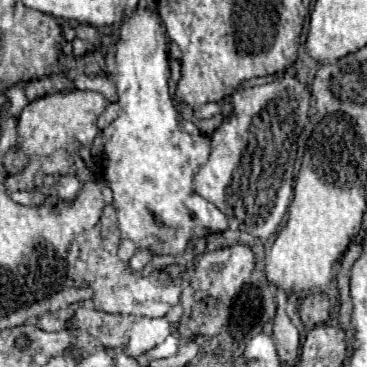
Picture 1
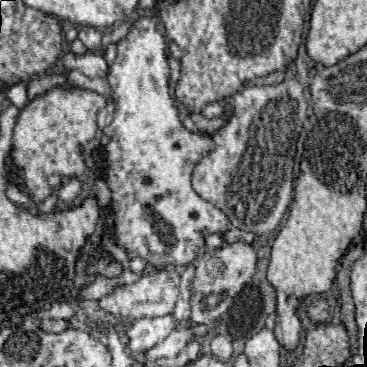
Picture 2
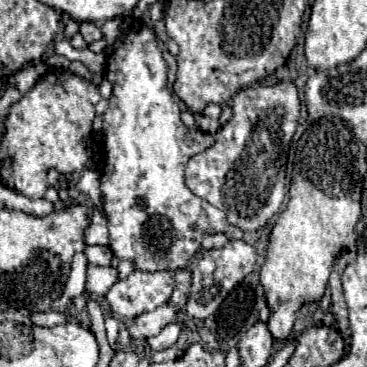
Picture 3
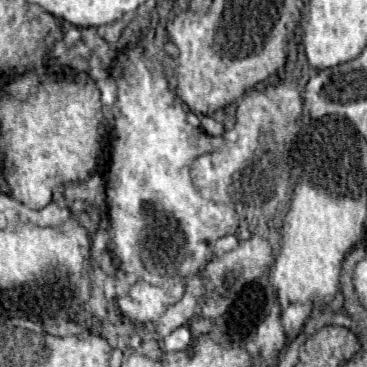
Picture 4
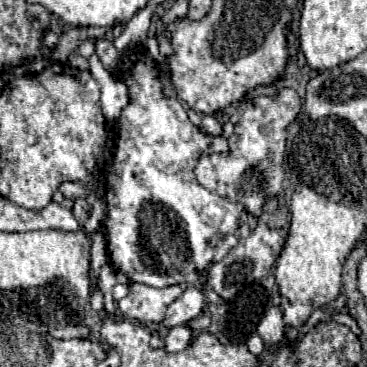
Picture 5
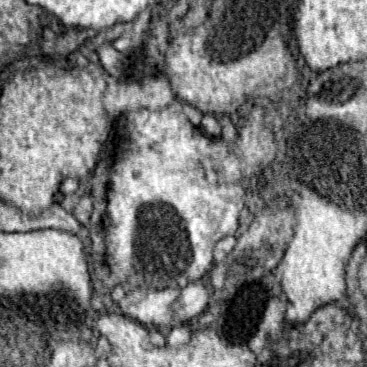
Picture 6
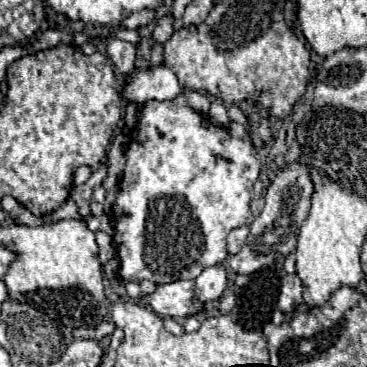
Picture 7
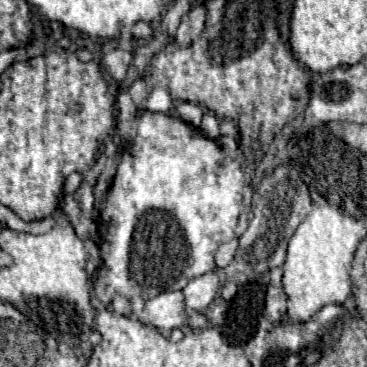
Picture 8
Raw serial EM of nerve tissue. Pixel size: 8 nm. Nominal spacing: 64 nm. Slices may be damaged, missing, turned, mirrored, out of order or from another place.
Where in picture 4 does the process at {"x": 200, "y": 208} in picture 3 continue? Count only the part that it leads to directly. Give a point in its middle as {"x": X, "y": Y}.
{"x": 162, "y": 228}

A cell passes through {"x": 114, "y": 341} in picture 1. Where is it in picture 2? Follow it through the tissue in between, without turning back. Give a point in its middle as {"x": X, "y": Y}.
{"x": 142, "y": 336}

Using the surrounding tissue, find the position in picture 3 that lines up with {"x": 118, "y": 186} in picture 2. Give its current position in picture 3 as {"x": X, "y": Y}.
{"x": 112, "y": 181}

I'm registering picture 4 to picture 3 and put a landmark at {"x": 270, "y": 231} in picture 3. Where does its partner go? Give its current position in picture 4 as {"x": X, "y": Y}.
{"x": 277, "y": 231}

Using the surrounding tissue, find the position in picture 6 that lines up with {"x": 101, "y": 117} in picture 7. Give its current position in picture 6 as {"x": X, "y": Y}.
{"x": 92, "y": 126}

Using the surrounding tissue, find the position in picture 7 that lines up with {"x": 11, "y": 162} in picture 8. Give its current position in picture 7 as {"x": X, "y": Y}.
{"x": 21, "y": 156}

